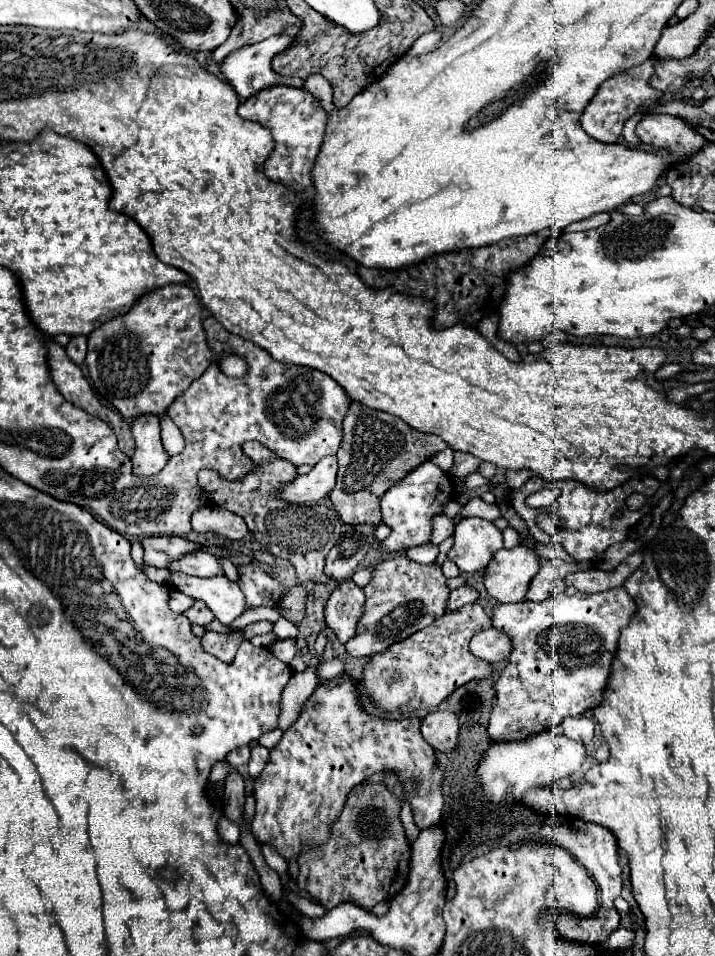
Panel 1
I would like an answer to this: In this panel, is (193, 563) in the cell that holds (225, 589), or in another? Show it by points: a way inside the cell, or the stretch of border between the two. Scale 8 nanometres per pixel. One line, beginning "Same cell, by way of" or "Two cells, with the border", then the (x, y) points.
Two cells, with the border (172, 574), (175, 572), (182, 572), (183, 574), (189, 576), (198, 576), (199, 578), (208, 578), (211, 576), (224, 575)

